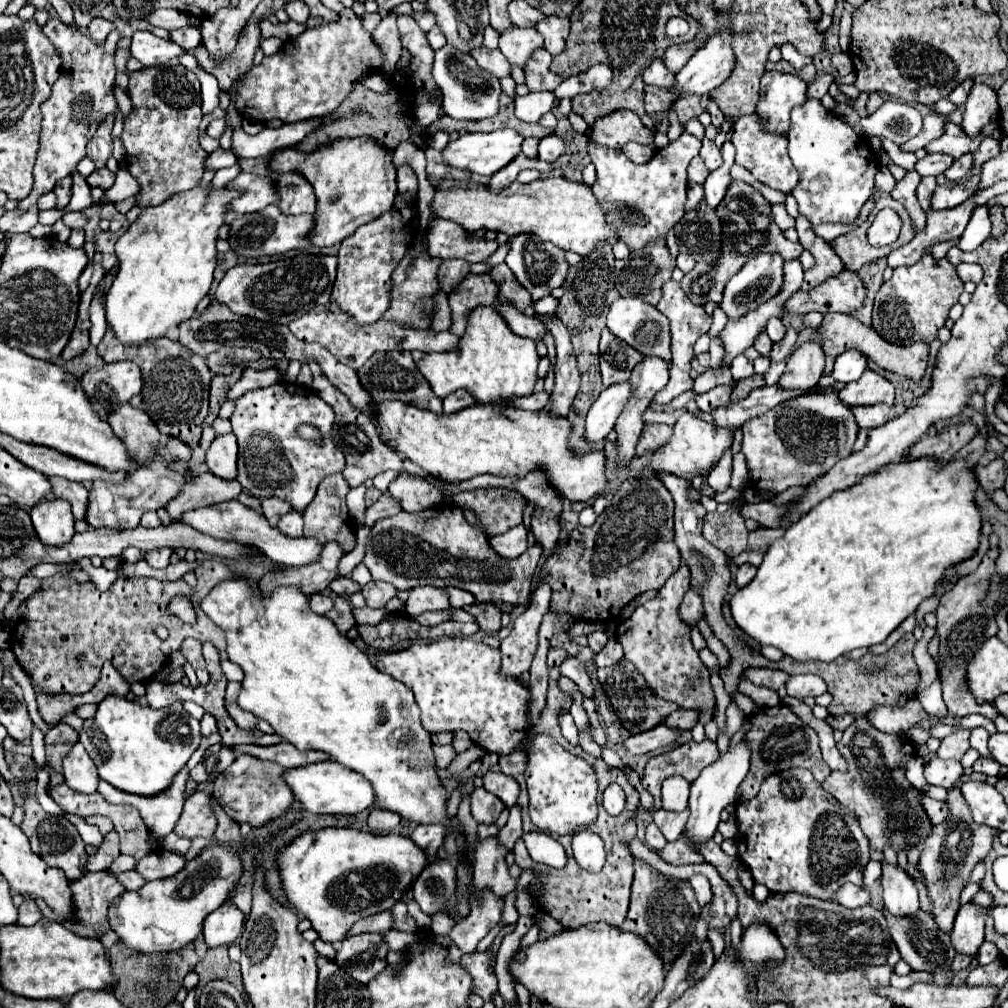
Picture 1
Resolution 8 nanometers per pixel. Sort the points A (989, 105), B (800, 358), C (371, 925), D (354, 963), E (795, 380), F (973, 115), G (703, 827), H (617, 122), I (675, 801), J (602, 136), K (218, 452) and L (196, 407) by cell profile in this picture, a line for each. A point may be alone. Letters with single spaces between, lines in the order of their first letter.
A F
B E
C
D
G
H J
I
K
L

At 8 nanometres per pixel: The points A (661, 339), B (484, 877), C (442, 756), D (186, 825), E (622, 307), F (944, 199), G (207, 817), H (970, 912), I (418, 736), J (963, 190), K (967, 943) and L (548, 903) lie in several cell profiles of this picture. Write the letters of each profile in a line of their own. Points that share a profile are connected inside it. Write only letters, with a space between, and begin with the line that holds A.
A E
B
C
D G
F J
H K
I
L

